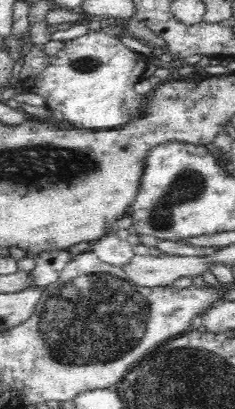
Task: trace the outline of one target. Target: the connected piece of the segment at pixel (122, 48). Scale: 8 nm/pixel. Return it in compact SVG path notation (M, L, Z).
M102 30L63 41L64 47L34 79L24 82L24 91L46 99L46 107L58 109L74 127L104 131L117 128L140 115L144 97L134 87L149 65L147 56L128 49L118 37Z

